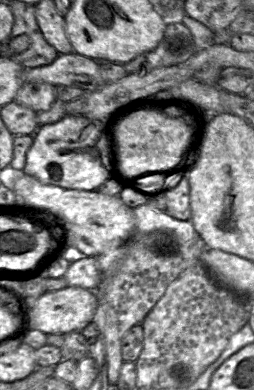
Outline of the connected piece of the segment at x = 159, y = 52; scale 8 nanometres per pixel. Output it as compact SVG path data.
M183 22L168 24L159 45L124 64L128 74L144 74L153 69L184 64L198 48L190 29Z

